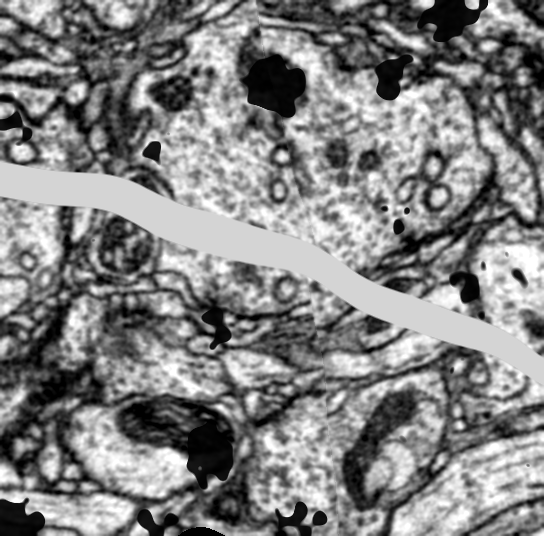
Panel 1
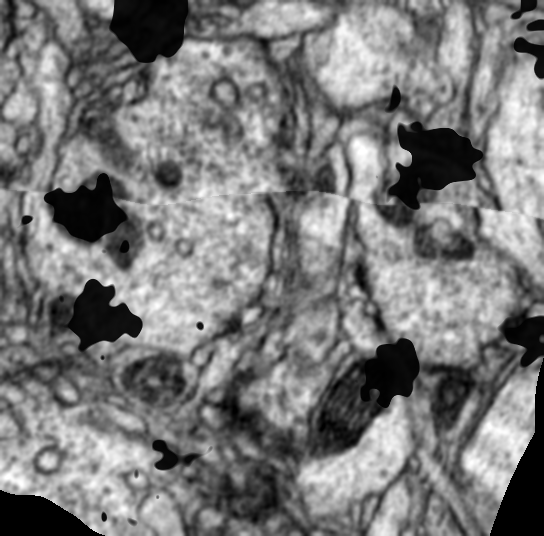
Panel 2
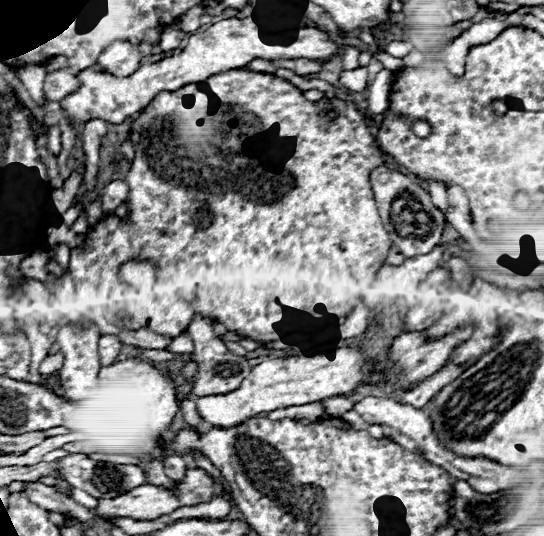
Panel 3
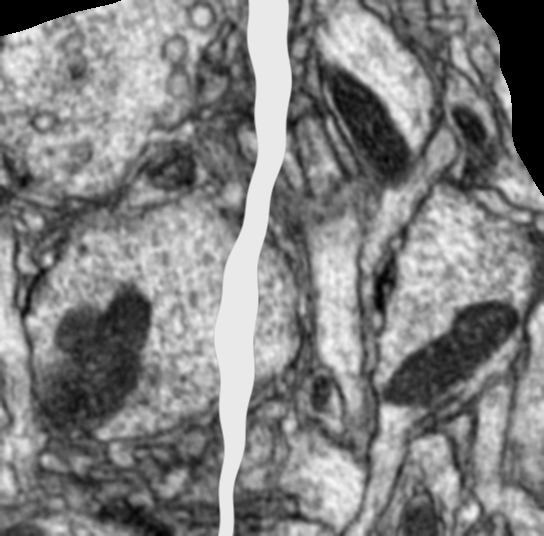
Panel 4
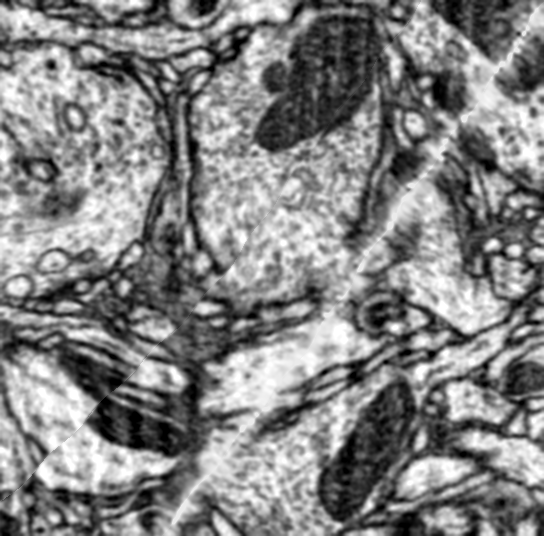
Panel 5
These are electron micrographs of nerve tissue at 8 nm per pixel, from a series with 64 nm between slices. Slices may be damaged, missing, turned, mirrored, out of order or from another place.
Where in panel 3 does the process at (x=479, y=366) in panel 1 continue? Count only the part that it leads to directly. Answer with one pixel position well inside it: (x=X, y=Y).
(x=176, y=464)

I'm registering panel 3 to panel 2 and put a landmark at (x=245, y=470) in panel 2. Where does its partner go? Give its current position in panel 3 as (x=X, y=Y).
(x=517, y=291)

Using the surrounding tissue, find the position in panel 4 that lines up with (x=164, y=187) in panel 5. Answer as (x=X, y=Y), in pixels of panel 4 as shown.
(x=138, y=184)

